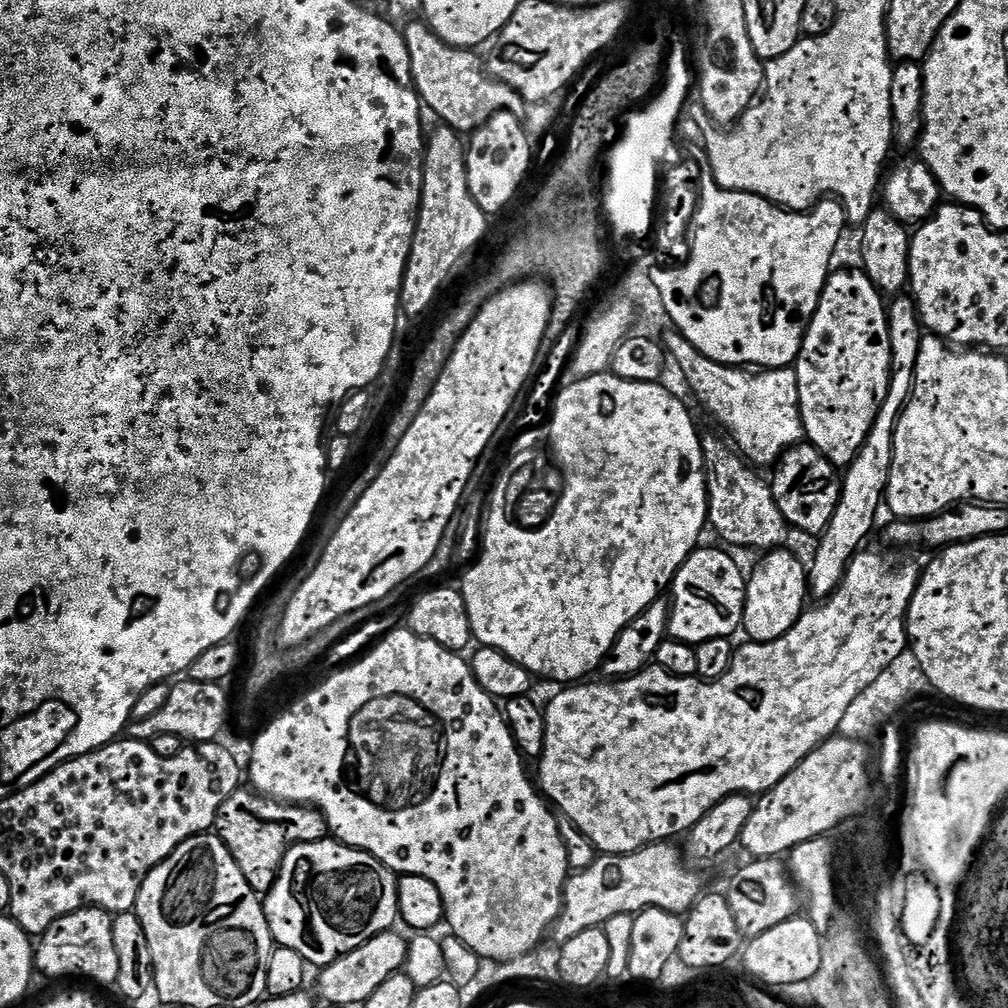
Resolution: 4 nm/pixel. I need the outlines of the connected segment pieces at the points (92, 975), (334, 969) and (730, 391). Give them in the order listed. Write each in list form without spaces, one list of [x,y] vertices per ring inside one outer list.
[[[83,908],[74,910],[74,914],[66,914],[66,918],[58,918],[50,930],[46,930],[38,938],[34,948],[34,968],[44,976],[53,976],[60,980],[63,976],[81,976],[84,980],[93,980],[96,984],[115,985],[118,978],[118,953],[114,951],[114,930],[111,912],[104,912],[101,908]]]
[[[399,931],[383,932],[370,942],[358,946],[358,950],[350,950],[342,958],[332,964],[323,965],[320,972],[320,996],[328,1004],[360,1004],[367,1005],[370,994],[386,982],[395,972],[401,971],[408,962],[409,941],[399,936]]]
[[[669,330],[662,340],[671,359],[676,359],[689,390],[700,399],[701,406],[736,439],[735,447],[749,464],[775,465],[787,448],[805,439],[795,367],[745,370],[706,358],[675,330]]]

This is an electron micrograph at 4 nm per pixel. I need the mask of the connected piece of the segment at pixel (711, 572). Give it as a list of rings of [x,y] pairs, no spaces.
[[[697,547],[686,558],[686,562],[676,571],[670,585],[670,611],[668,613],[668,636],[673,640],[681,640],[690,645],[710,642],[710,638],[722,638],[723,636],[735,637],[735,632],[741,631],[744,623],[744,603],[746,602],[746,590],[748,582],[746,572],[736,565],[736,560],[731,556],[731,551],[720,548]]]

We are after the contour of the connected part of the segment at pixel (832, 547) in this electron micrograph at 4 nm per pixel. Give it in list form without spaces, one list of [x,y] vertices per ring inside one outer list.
[[[901,294],[887,305],[888,329],[890,330],[890,350],[892,351],[892,373],[890,386],[878,414],[874,418],[874,426],[870,434],[862,442],[852,463],[842,472],[840,501],[834,510],[834,518],[830,518],[830,526],[820,533],[815,541],[816,553],[812,556],[812,564],[808,568],[808,590],[811,599],[823,602],[834,595],[838,586],[848,573],[848,567],[856,553],[865,547],[864,539],[872,532],[876,524],[876,515],[886,500],[888,479],[894,462],[894,434],[900,421],[900,415],[912,396],[912,383],[916,377],[918,350],[922,339],[922,321],[920,311],[916,309],[916,301],[911,295]]]

